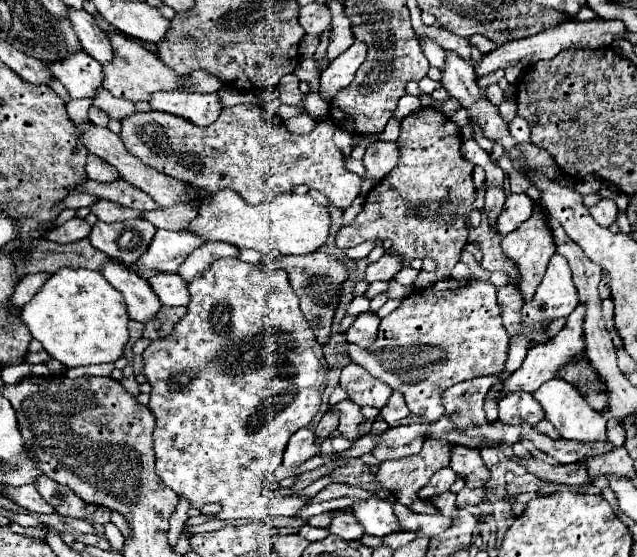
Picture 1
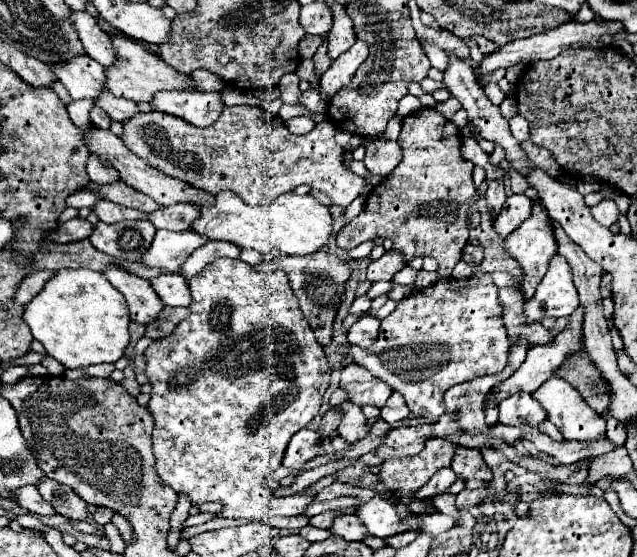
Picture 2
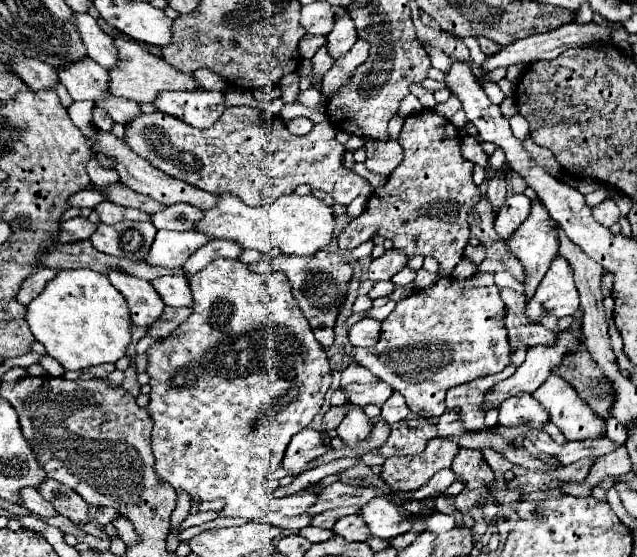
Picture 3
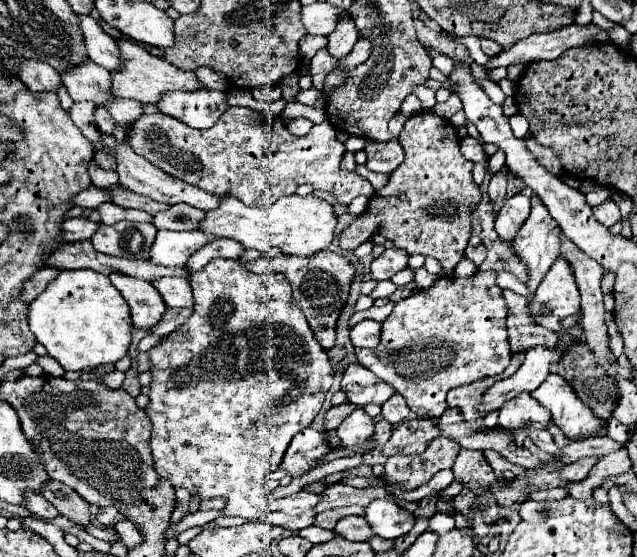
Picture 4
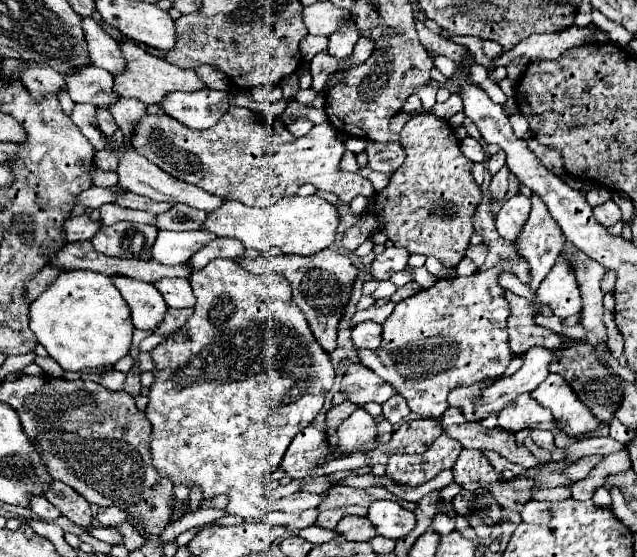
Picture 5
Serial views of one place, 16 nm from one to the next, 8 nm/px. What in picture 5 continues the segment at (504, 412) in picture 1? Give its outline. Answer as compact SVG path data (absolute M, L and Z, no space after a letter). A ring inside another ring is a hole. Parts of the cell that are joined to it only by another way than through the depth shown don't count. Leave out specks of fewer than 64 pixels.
M520 394L512 404L506 404L498 414L498 426L506 430L522 430L522 428L540 428L550 430L556 426L552 412L536 404L530 394Z

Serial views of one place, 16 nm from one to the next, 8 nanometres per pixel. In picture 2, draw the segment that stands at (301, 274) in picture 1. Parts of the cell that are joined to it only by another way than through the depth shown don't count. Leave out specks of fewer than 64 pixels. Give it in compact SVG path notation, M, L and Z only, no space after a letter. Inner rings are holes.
M316 252L312 256L290 256L288 260L288 280L290 286L294 290L294 294L298 296L300 308L310 324L310 328L314 330L316 340L326 346L330 344L332 338L332 322L340 304L340 296L344 292L344 282L350 276L350 268L344 264L344 260L340 262L334 254L326 254L326 252Z

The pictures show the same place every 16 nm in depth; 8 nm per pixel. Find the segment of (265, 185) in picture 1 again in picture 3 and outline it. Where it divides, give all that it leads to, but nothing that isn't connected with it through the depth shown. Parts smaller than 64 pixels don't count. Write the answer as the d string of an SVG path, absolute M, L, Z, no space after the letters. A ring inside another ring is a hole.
M250 106L226 108L220 120L206 130L192 128L164 112L138 114L124 126L128 148L144 156L154 168L212 194L232 192L248 206L272 204L278 196L294 192L300 184L330 194L340 206L348 206L360 194L370 196L372 186L342 166L344 148L334 140L334 134L336 128L324 120L308 134L294 136L280 116Z

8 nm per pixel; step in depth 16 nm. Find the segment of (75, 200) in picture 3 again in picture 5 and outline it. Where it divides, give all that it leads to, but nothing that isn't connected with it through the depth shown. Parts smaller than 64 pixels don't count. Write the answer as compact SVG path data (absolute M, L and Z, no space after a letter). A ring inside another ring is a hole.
M92 186L92 188L84 190L80 196L76 196L76 204L82 204L86 208L100 208L106 202L114 202L114 192L116 190L122 190L122 186L118 186L118 188Z

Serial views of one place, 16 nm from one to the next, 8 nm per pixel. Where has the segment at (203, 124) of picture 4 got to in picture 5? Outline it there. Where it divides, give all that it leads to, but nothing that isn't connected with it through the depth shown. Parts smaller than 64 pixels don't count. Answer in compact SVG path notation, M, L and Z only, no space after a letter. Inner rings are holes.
M200 90L200 92L170 92L158 104L164 114L188 124L190 128L212 128L220 116L230 108L228 104L230 92L218 90Z

